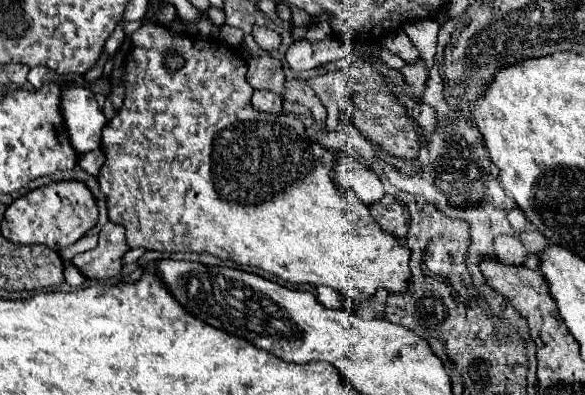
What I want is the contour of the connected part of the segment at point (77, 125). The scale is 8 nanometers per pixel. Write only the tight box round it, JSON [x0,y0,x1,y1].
[62,86,106,155]

